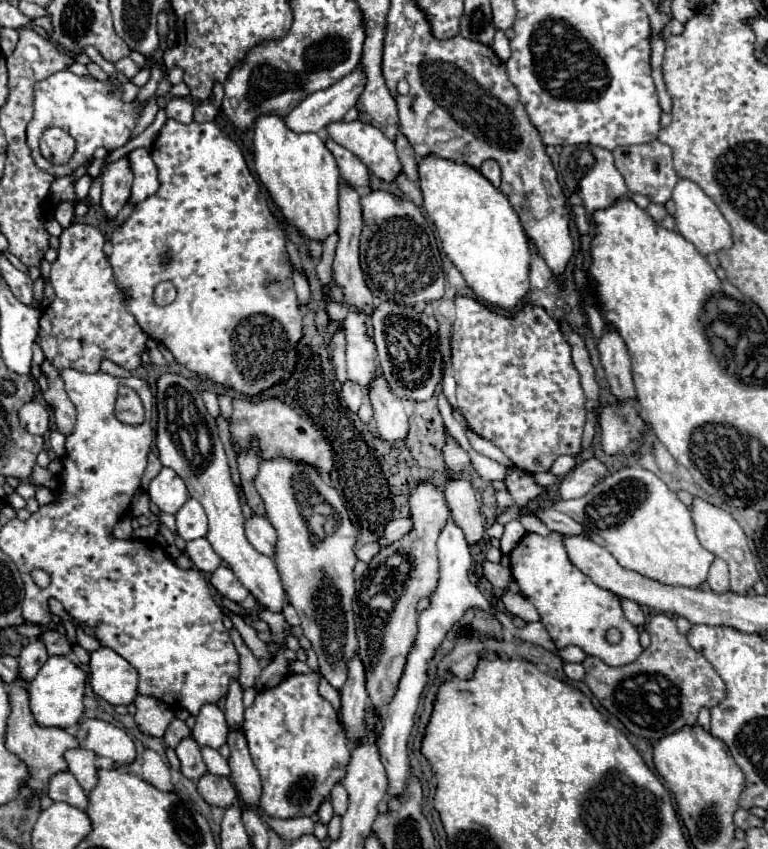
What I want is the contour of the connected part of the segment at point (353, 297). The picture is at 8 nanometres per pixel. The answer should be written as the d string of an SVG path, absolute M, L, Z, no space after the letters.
M341 184L339 188L339 244L337 244L337 252L335 252L335 262L333 262L333 270L335 270L335 280L339 286L343 286L343 294L345 294L345 304L355 304L361 310L369 310L373 312L375 304L373 304L373 294L365 284L363 278L363 270L359 266L359 236L361 236L361 196L355 188Z

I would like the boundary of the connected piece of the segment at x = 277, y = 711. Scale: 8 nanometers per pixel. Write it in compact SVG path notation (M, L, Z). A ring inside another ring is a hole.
M289 674L275 688L261 690L253 706L245 710L243 732L247 736L249 752L261 774L261 786L263 786L263 794L259 798L259 810L267 816L297 818L315 814L321 802L329 796L333 784L341 782L341 778L345 776L351 748L347 746L347 738L337 720L337 712L325 698L319 696L317 686L319 686L317 674Z

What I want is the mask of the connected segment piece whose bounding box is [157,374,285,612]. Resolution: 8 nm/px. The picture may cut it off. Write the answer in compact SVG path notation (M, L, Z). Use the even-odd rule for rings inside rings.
M163 374L157 382L157 412L159 460L163 466L173 468L185 480L189 494L203 504L209 518L209 544L231 566L241 584L255 596L255 600L263 608L271 612L281 612L285 604L285 590L279 572L275 568L273 558L259 554L245 538L245 518L241 512L241 502L235 484L231 480L227 454L223 450L215 418L207 412L195 382L179 374Z

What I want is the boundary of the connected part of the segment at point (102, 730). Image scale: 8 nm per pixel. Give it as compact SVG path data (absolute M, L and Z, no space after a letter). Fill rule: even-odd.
M83 720L77 730L77 740L81 748L93 750L97 756L107 756L117 764L131 764L137 756L127 732L103 720Z

